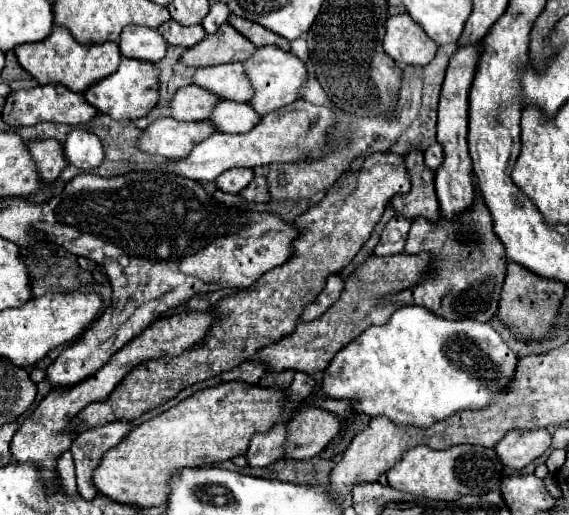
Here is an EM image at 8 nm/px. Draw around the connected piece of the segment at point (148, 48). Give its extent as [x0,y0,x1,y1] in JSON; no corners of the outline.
[120,26,168,64]

